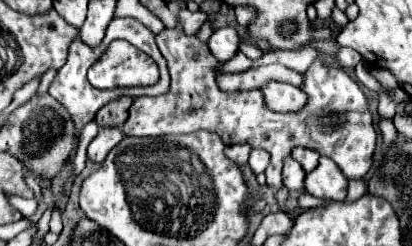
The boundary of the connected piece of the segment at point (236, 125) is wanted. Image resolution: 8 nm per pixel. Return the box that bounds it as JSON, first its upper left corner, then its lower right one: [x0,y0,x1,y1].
[123,27,377,189]

